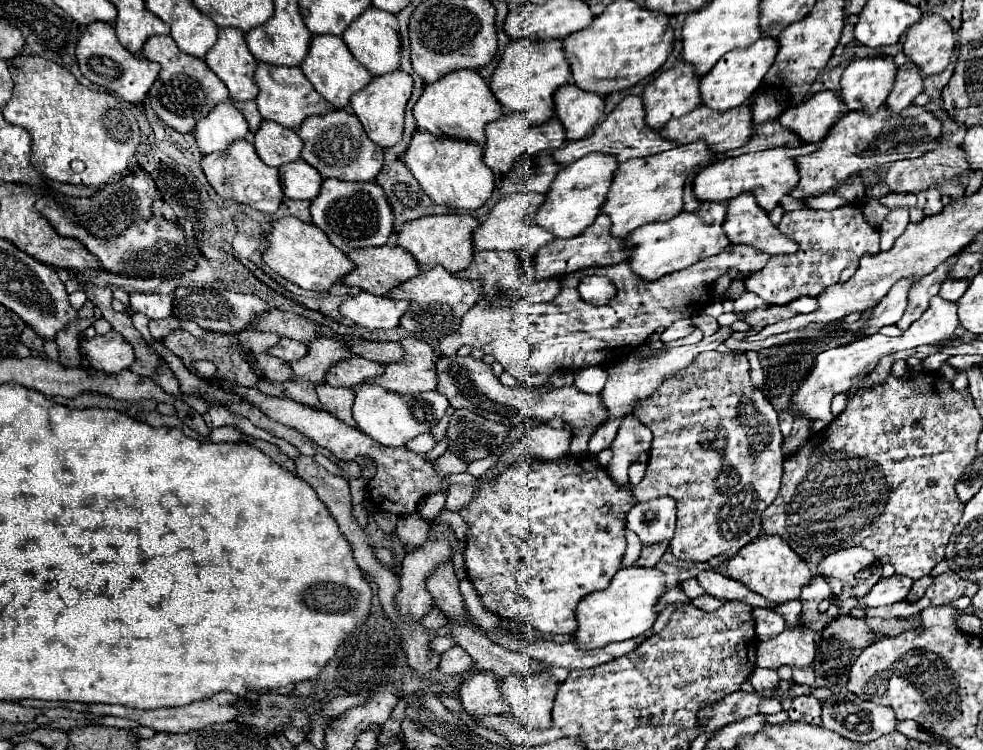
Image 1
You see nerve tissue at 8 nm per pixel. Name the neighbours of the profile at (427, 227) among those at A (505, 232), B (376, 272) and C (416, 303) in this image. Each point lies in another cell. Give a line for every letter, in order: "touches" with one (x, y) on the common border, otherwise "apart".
A: touches (471, 237)
B: touches (410, 254)
C: touches (442, 266)

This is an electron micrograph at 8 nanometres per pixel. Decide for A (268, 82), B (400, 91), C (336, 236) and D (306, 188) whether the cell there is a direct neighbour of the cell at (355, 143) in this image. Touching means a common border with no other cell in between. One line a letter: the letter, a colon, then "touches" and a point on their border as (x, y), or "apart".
A: touches (314, 114)
B: touches (364, 130)
C: touches (348, 180)
D: touches (312, 166)

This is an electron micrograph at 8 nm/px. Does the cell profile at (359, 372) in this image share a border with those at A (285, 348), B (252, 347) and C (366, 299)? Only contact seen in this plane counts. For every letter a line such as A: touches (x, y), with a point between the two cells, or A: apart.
A: apart
B: apart
C: apart

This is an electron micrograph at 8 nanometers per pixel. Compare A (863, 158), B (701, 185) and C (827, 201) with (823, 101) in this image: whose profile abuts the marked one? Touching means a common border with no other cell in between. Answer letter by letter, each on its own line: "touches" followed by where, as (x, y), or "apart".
A: touches (831, 126)
B: touches (810, 143)
C: apart

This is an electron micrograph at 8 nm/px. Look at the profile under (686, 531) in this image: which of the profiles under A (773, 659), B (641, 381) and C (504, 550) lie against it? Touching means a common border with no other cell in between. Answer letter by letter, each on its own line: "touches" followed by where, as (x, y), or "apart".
A: apart
B: touches (668, 375)
C: touches (634, 493)

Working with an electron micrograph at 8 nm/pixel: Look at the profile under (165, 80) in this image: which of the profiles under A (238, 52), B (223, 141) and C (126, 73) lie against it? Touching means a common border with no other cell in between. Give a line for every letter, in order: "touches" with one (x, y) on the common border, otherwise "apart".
A: touches (217, 76)
B: touches (208, 113)
C: touches (158, 71)

